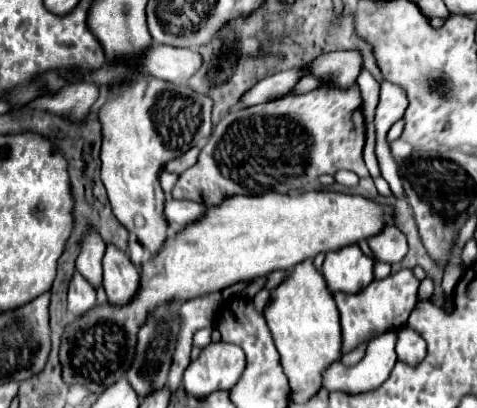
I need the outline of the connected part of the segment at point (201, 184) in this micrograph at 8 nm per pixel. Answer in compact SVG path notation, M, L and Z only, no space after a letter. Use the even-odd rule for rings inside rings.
M321 86L307 94L283 96L251 108L241 108L227 114L211 132L209 142L203 146L199 160L187 172L183 172L171 192L173 198L191 200L205 206L215 206L219 200L235 194L259 196L267 192L297 194L305 184L317 180L321 174L335 174L339 170L351 170L359 178L367 178L369 172L363 162L365 146L365 122L361 114L359 88L339 90L333 86Z

